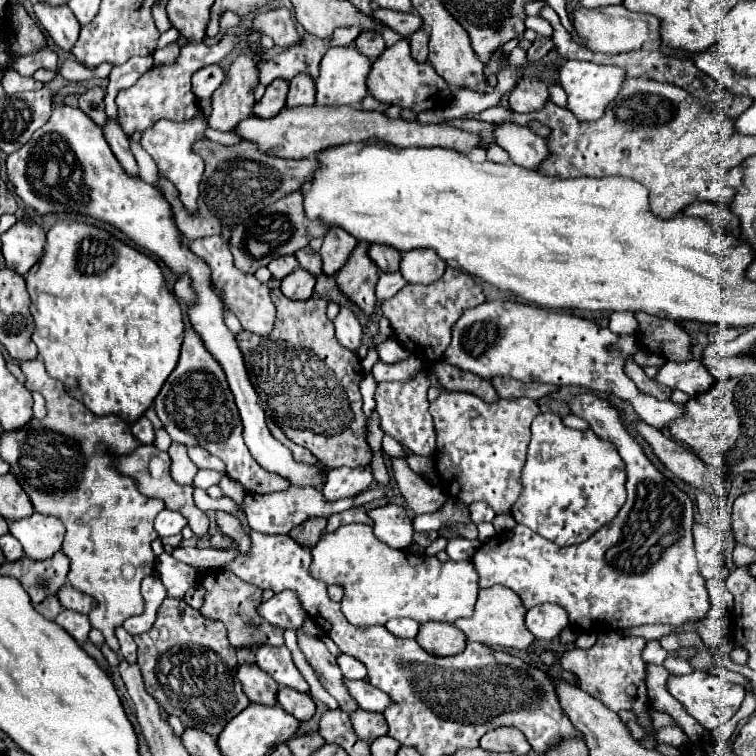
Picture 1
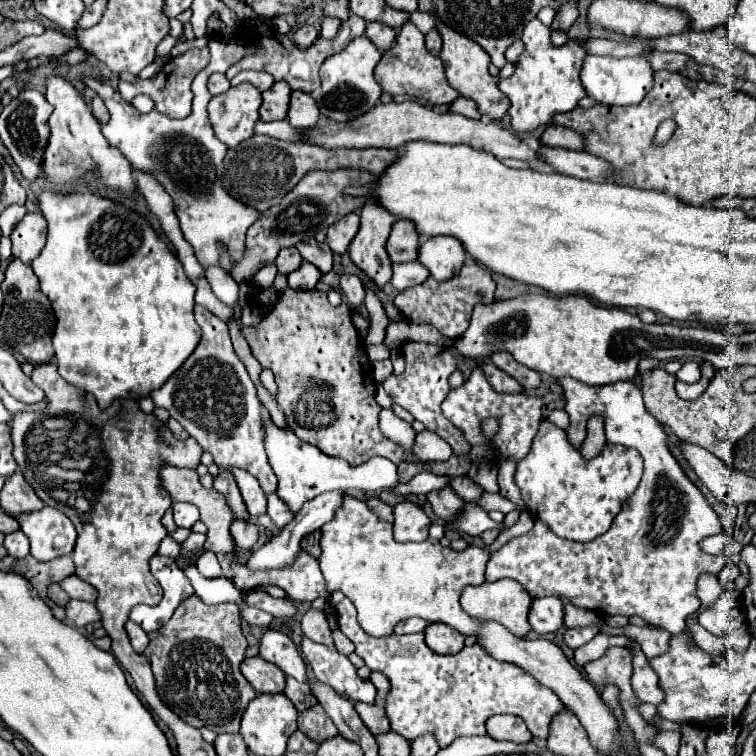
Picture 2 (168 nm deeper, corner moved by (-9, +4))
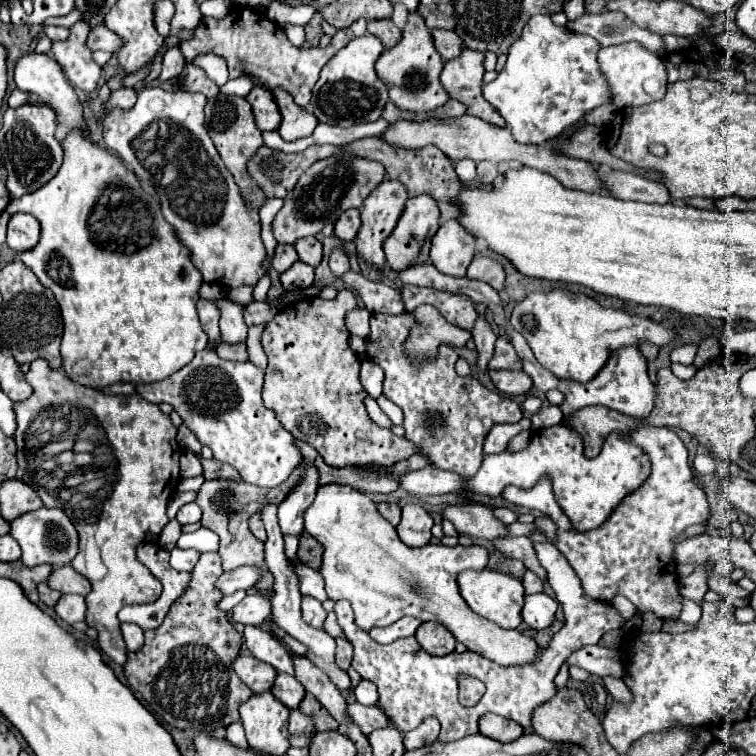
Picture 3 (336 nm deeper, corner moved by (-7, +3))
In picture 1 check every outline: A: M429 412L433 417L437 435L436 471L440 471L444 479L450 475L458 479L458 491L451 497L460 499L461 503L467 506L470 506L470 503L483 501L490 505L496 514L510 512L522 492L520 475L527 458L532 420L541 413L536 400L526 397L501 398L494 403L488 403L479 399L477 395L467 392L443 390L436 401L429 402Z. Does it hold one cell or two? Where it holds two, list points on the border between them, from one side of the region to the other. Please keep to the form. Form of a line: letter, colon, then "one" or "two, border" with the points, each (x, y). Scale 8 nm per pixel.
A: one

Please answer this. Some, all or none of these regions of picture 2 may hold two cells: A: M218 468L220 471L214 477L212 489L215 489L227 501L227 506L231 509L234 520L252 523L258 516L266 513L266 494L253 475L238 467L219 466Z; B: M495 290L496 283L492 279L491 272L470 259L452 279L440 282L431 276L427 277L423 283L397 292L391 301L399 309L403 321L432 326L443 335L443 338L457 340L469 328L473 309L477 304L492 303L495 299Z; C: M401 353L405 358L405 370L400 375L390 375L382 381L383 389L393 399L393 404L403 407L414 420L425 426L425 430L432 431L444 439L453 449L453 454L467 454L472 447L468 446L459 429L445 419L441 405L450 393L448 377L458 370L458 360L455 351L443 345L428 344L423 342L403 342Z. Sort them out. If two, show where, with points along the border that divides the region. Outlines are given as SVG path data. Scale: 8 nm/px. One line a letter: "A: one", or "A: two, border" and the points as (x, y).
A: two, border (219, 471), (228, 471), (232, 475), (245, 508), (253, 520)
B: one
C: one

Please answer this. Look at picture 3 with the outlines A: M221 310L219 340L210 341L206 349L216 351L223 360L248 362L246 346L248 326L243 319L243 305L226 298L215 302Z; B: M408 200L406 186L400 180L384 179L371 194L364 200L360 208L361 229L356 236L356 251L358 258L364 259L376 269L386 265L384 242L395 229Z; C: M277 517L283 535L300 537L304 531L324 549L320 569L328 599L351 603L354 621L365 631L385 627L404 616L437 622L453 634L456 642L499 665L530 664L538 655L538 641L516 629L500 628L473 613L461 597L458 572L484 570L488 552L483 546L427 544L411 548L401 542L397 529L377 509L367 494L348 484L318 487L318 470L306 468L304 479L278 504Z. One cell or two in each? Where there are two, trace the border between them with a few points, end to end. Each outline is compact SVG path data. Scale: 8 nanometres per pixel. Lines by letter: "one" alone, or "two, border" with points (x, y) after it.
A: two, border (245, 342), (241, 341), (232, 344), (222, 342), (216, 350)
B: one
C: two, border (318, 487), (312, 501), (302, 514), (304, 530)

